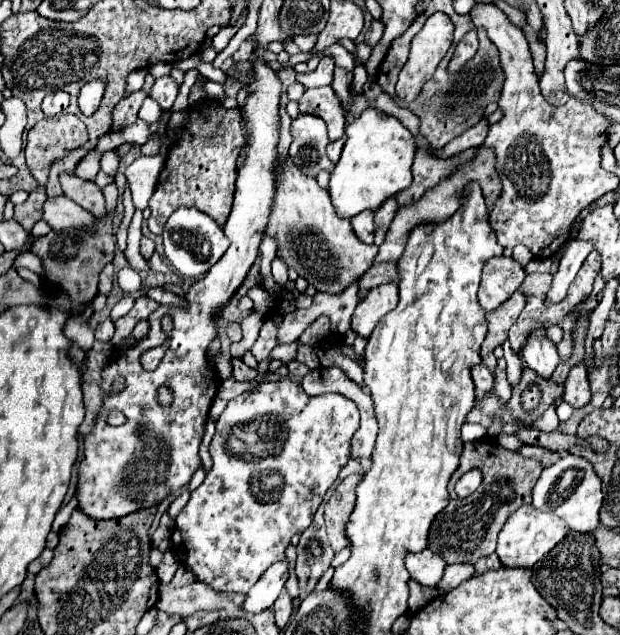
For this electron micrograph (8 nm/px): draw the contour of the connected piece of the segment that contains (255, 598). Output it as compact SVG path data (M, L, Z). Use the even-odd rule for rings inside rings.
M287 559L271 565L261 575L261 579L251 587L251 591L245 595L245 601L241 603L241 609L245 613L261 613L261 611L267 611L275 603L275 599L279 597L279 591L283 589L287 577L289 577Z

